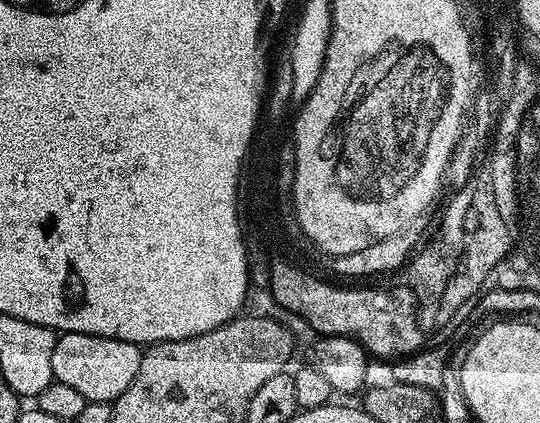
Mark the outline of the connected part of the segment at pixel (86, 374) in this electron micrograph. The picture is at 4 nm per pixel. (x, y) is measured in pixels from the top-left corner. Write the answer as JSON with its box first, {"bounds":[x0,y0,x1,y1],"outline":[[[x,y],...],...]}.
{"bounds":[50,331,141,404],"outline":[[[73,331],[61,334],[54,345],[54,357],[50,357],[52,366],[52,378],[62,385],[70,385],[77,393],[82,393],[90,403],[102,401],[113,404],[126,389],[130,389],[130,381],[138,377],[138,365],[140,364],[141,348],[135,342],[118,341],[110,337],[98,337],[86,333],[74,333]]]}

